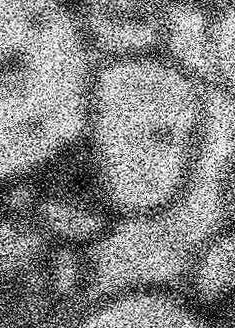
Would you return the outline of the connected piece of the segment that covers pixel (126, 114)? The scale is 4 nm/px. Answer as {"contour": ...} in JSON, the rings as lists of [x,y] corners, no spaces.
{"contour":[[[150,54],[110,59],[110,64],[96,73],[91,97],[91,132],[97,135],[95,144],[105,166],[107,192],[129,214],[155,212],[176,200],[185,185],[201,123],[202,93],[193,77],[168,59],[157,58]]]}

